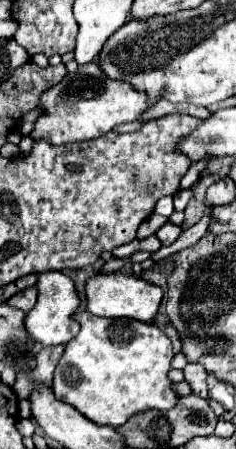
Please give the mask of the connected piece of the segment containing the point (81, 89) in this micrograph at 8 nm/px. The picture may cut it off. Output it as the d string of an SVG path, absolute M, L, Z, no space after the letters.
M89 62L79 66L77 74L67 74L57 86L49 88L41 96L41 104L45 116L35 122L31 136L35 140L47 138L51 144L69 144L75 140L91 140L111 132L117 124L137 120L145 110L149 110L151 102L145 92L137 90L129 82L111 80L97 62Z

